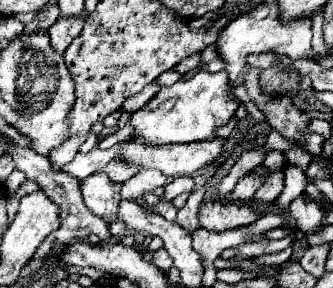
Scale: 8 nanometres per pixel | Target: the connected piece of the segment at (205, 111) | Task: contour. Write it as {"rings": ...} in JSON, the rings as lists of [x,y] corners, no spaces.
{"rings":[[[199,69],[191,79],[177,81],[171,87],[163,87],[157,95],[157,101],[151,101],[147,109],[139,109],[131,117],[131,125],[137,133],[135,141],[145,141],[147,145],[169,145],[169,143],[193,143],[193,141],[205,141],[213,135],[213,129],[217,125],[225,125],[237,111],[241,101],[233,95],[233,83],[229,81],[229,73],[209,73],[207,69]]]}

